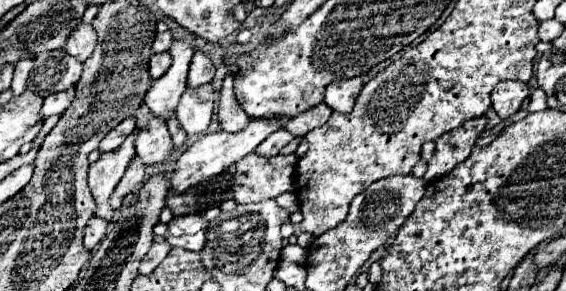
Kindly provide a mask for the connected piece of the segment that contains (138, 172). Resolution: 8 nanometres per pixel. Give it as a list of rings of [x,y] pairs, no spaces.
[[[135,156],[133,160],[131,160],[131,166],[127,168],[127,174],[125,174],[125,178],[119,182],[119,186],[115,188],[115,194],[111,196],[111,206],[115,208],[115,210],[119,210],[121,208],[121,200],[123,200],[123,196],[125,194],[129,194],[129,192],[133,192],[133,188],[139,184],[139,182],[143,182],[145,180],[145,162],[139,158],[139,156]]]

